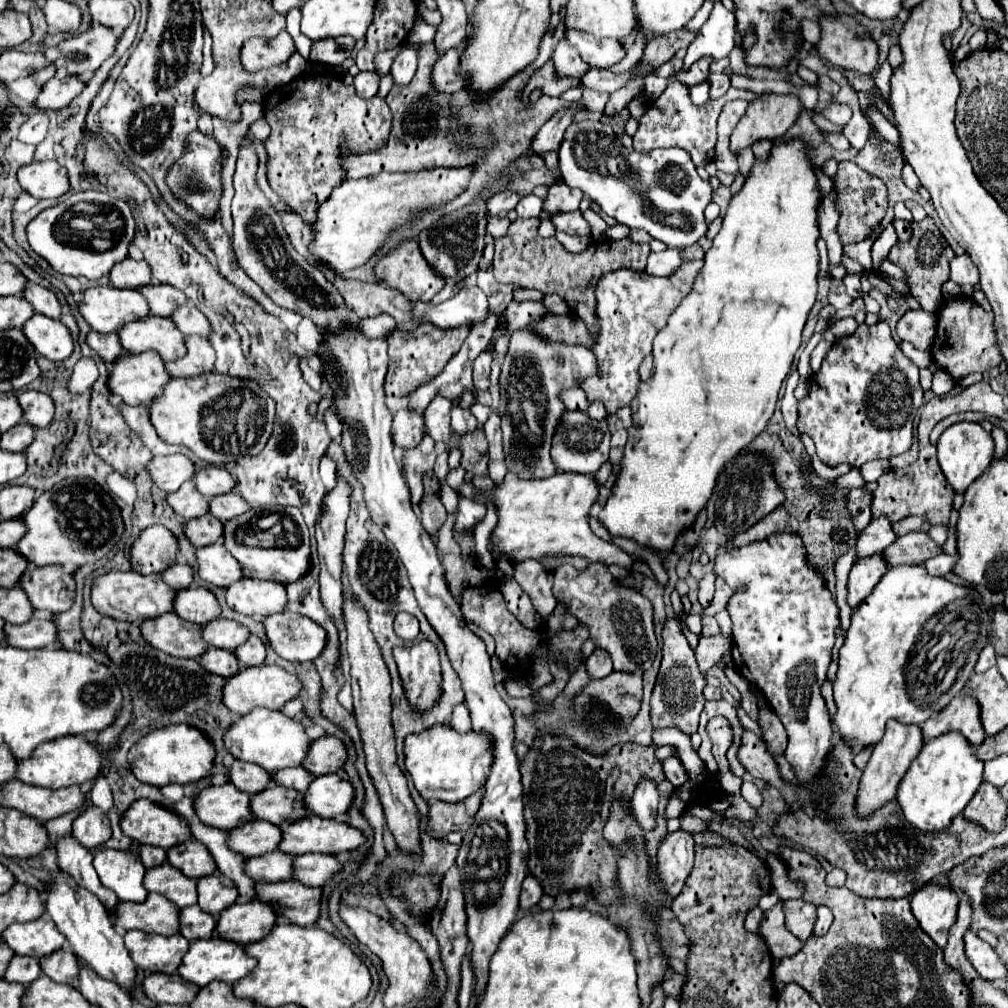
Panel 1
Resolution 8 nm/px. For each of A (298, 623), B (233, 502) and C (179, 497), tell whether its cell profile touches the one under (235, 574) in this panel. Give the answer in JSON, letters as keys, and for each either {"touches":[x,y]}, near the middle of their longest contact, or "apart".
{"A":"apart","B":"apart","C":"apart"}

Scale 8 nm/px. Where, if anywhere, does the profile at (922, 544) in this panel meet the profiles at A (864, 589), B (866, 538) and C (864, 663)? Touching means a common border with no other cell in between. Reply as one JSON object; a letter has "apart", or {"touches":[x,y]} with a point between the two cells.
{"A":{"touches":[885,560]},"B":{"touches":[889,545]},"C":{"touches":[907,563]}}

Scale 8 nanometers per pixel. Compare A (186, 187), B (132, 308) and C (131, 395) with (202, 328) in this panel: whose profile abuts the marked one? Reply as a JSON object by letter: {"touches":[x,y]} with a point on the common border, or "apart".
{"A":"apart","B":"apart","C":"apart"}

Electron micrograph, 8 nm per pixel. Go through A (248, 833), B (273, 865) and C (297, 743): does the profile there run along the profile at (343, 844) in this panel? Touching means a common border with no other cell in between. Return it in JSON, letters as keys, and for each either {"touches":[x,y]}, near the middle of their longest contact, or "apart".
{"A":{"touches":[281,838]},"B":{"touches":[285,852]},"C":"apart"}

